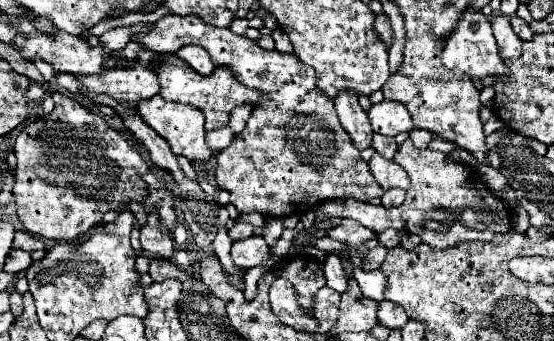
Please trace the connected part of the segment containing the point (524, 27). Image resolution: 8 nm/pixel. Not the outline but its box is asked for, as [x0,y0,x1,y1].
[514,16,534,40]

